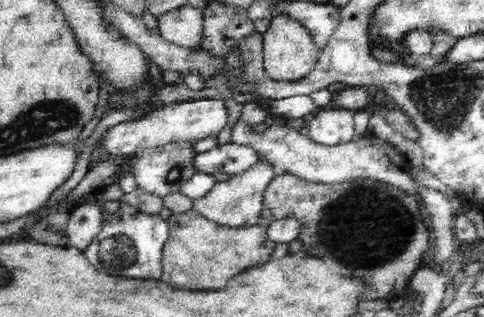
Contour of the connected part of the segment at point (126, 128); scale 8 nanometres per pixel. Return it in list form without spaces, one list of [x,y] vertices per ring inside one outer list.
[[[203,99],[169,104],[127,122],[115,124],[106,130],[101,148],[109,154],[136,154],[143,148],[159,148],[163,144],[196,143],[203,138],[218,135],[227,126],[227,108],[223,99]]]

